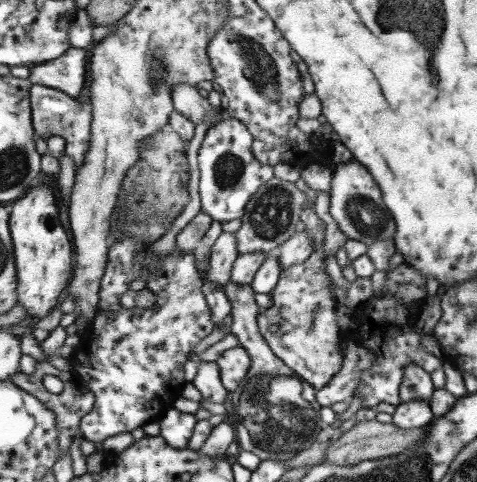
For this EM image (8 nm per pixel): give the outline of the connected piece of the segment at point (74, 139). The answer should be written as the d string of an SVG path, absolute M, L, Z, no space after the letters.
M32 85L31 105L33 106L34 128L44 140L50 136L61 136L66 140L65 150L61 153L69 156L78 170L86 162L86 154L92 148L93 103L80 103L66 91L42 85Z

